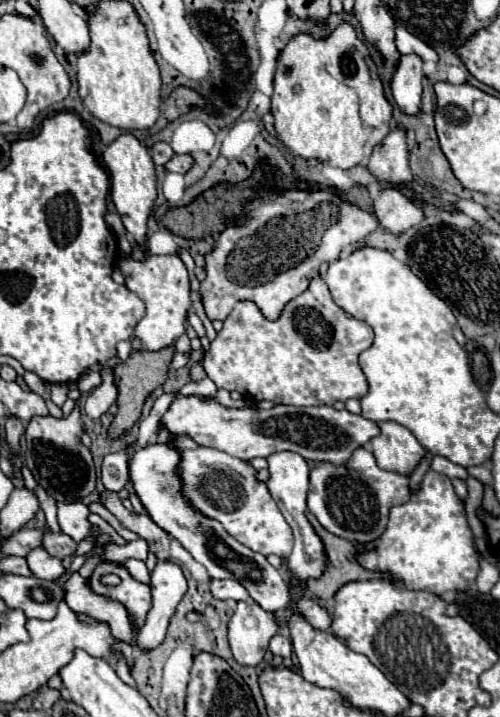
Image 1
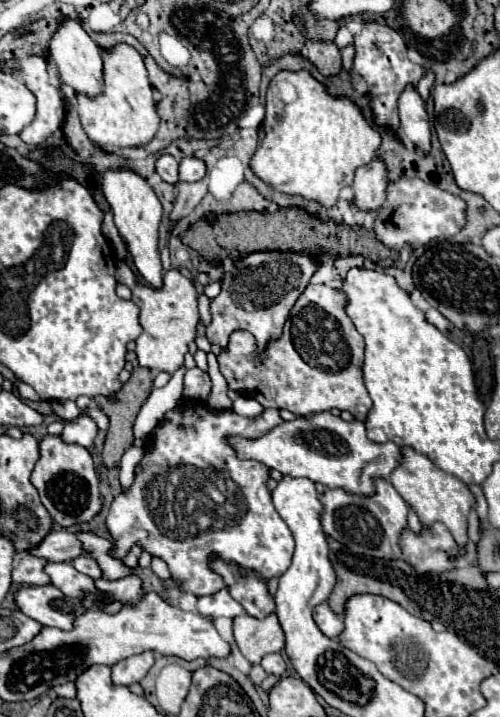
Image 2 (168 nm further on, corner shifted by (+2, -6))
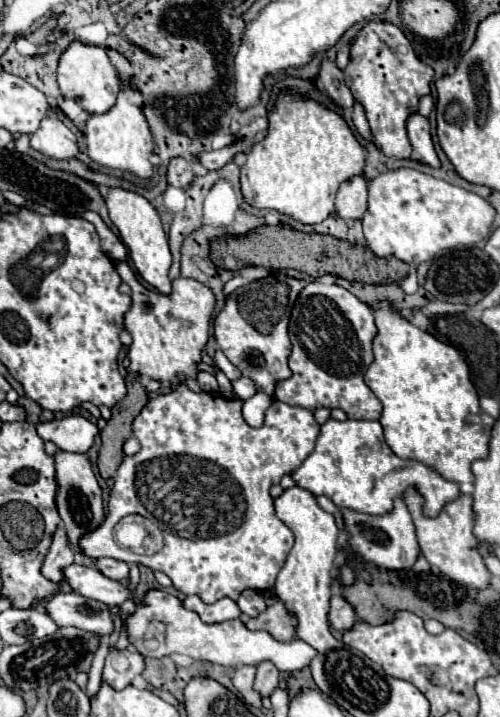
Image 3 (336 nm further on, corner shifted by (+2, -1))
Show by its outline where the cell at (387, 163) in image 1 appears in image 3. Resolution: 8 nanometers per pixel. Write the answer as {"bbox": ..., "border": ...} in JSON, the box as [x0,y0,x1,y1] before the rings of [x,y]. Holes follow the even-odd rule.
{"bbox":[334,175,368,219],"border":[[[362,175],[348,179],[336,193],[334,215],[340,219],[360,219],[366,211],[368,183]]]}

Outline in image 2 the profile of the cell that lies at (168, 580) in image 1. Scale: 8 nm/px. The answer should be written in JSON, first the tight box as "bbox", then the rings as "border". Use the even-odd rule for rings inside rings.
{"bbox":[112,652,154,686],"border":[[[142,652],[138,656],[128,656],[112,666],[112,680],[114,684],[130,686],[134,682],[140,682],[146,672],[154,664],[154,652]]]}

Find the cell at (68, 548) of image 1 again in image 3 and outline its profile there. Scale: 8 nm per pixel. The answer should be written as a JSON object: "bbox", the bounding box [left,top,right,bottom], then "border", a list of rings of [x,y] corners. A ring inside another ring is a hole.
{"bbox":[96,559,130,581],"border":[[[96,559],[96,569],[114,581],[126,579],[128,571],[130,571],[124,561],[116,561],[116,559]]]}

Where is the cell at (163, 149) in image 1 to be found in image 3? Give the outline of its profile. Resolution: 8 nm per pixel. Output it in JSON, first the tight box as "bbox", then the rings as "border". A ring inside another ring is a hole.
{"bbox":[166,159,194,189],"border":[[[172,159],[170,165],[168,165],[166,177],[168,177],[168,183],[172,187],[186,189],[186,187],[190,187],[190,183],[194,179],[194,171],[192,171],[192,165],[186,159]]]}

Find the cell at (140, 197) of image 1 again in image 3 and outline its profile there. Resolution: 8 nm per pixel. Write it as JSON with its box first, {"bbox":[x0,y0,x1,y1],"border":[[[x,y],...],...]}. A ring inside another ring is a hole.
{"bbox":[106,187,172,295],"border":[[[114,187],[114,189],[108,191],[106,205],[108,205],[108,211],[110,211],[112,223],[118,227],[120,239],[128,249],[130,263],[136,267],[136,271],[140,273],[140,277],[146,283],[150,283],[156,291],[160,291],[164,295],[170,295],[172,287],[170,287],[168,271],[170,271],[170,265],[172,265],[172,253],[170,253],[170,247],[168,247],[168,237],[162,229],[160,215],[156,213],[154,205],[148,199],[144,199],[142,195],[138,195],[134,191],[124,191],[120,187]]]}

